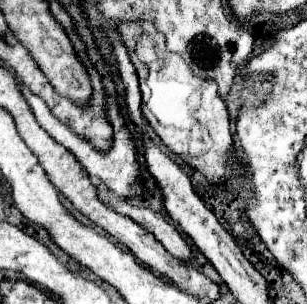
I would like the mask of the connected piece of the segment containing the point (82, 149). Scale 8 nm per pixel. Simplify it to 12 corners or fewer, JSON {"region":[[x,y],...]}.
{"region":[[102,72],[112,146],[96,150],[18,82],[40,124],[68,148],[92,178],[116,194],[144,192],[136,150]]}

